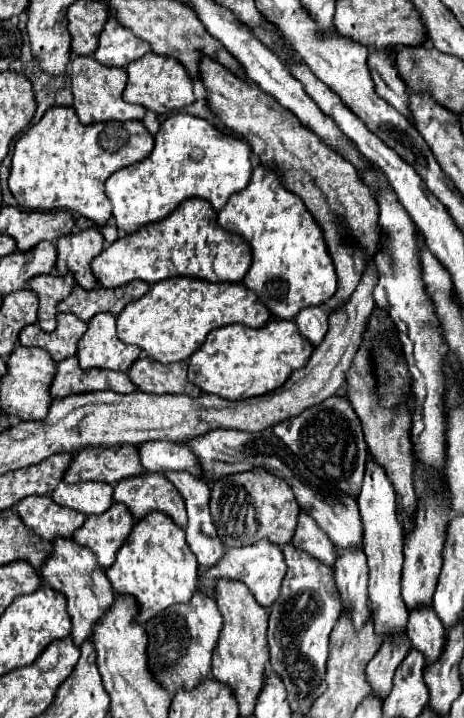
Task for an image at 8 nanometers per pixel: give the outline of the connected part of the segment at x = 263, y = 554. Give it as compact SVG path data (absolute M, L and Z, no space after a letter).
M259 541L255 545L247 545L247 547L239 547L239 549L233 547L233 549L225 551L221 561L217 561L209 569L199 571L199 581L201 581L201 589L205 589L207 593L215 591L215 585L217 585L219 579L241 581L251 589L253 597L257 599L257 603L261 607L271 607L273 601L279 597L279 589L281 589L285 569L287 569L287 565L283 561L281 549L277 545L273 545L273 543L269 543L269 541Z

